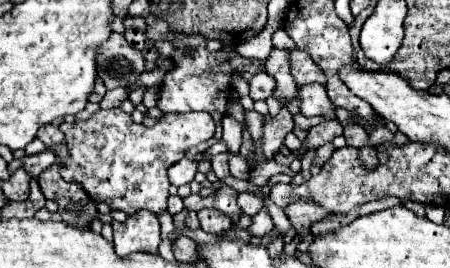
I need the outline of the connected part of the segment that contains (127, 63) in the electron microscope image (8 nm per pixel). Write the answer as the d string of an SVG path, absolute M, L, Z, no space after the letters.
M112 34L98 52L98 78L104 80L106 88L132 86L144 72L144 56L140 50L130 46L122 34Z

